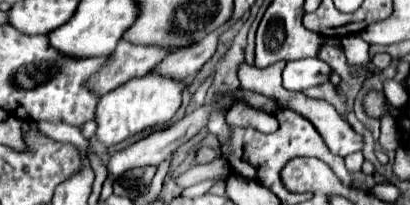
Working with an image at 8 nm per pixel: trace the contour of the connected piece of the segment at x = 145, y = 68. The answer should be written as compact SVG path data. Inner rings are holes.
M119 40L115 52L111 54L111 60L107 62L105 68L101 68L89 82L87 86L95 96L103 96L117 88L121 82L127 82L127 78L135 76L145 76L151 72L171 50L163 46L141 46L133 44L127 40Z

